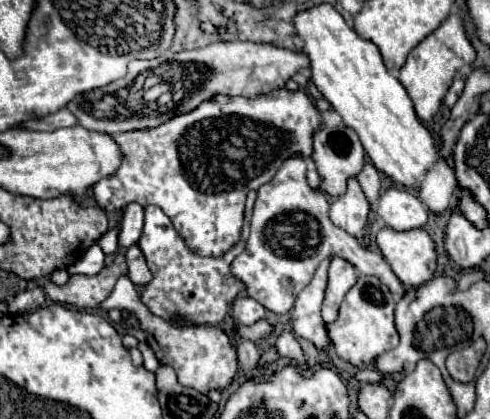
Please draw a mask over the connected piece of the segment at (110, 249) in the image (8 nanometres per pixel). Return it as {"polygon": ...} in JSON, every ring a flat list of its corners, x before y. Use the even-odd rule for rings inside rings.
{"polygon":[[119,227,109,229,109,231,99,239,99,247,103,249,103,253,117,253,117,249,119,249,119,245,117,245,117,233,119,233]]}

